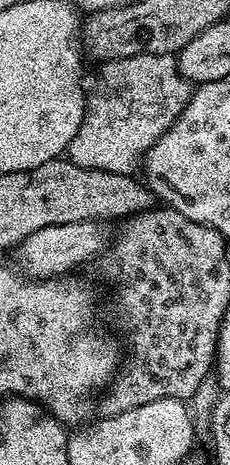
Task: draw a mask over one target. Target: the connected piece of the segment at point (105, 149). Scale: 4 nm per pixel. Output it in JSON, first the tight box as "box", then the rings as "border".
{"box":[67,55,191,175],"border":[[[136,55],[135,57],[123,57],[122,59],[110,59],[100,64],[101,72],[97,75],[97,80],[93,83],[93,88],[90,86],[87,91],[85,100],[85,122],[81,124],[79,133],[69,143],[67,157],[75,165],[79,165],[83,169],[103,169],[111,173],[123,173],[124,175],[133,175],[135,169],[133,166],[138,166],[139,160],[144,156],[146,151],[149,151],[155,145],[155,141],[159,141],[159,137],[163,137],[163,133],[167,133],[170,125],[181,116],[183,109],[189,103],[191,94],[191,84],[188,80],[180,75],[177,68],[177,60],[172,55]]]}

